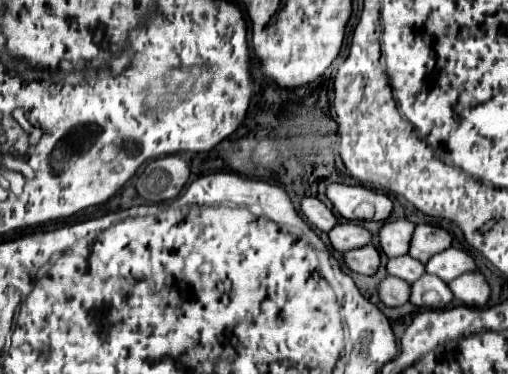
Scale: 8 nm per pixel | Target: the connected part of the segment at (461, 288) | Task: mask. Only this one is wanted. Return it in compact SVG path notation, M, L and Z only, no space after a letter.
M469 272L469 274L455 278L453 282L449 282L449 288L457 300L475 308L483 308L491 298L491 288L485 276L477 272Z

